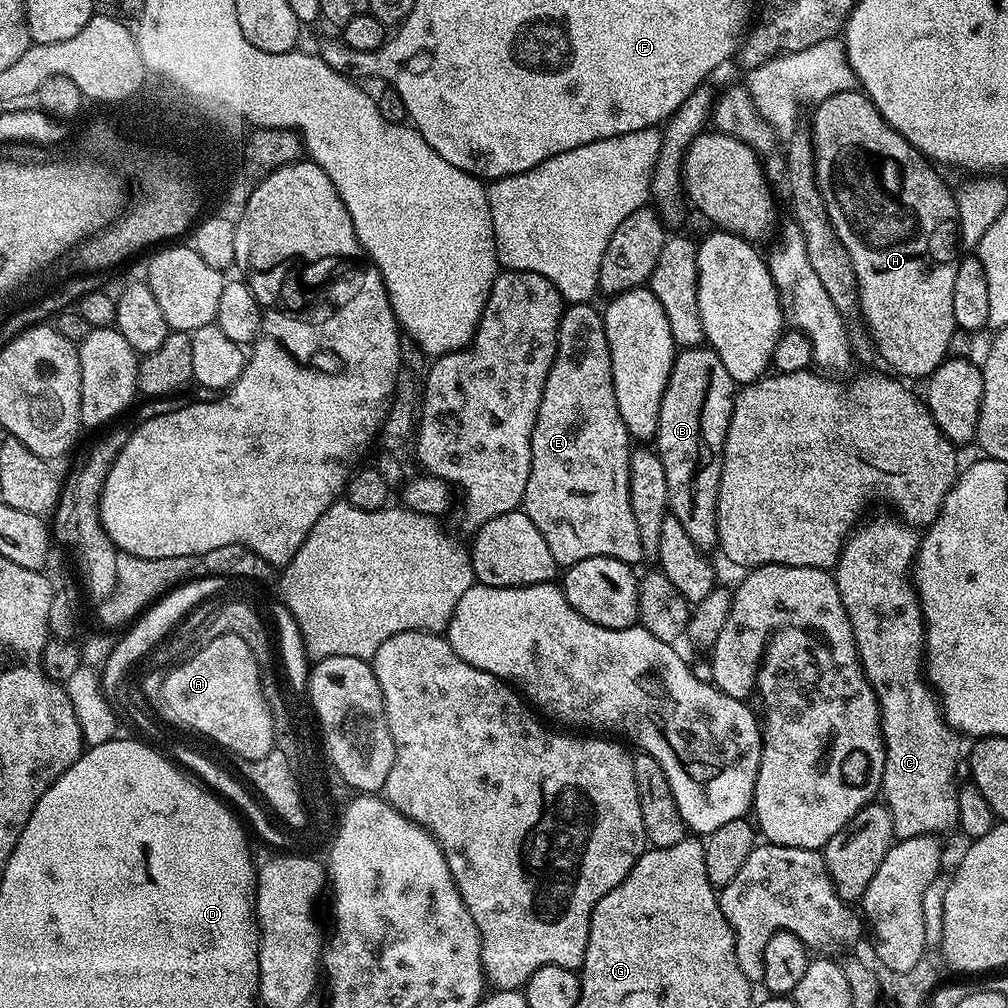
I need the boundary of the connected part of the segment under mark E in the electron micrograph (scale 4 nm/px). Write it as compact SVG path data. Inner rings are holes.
M589 302L586 304L568 304L564 309L562 318L560 319L560 329L558 330L558 338L556 339L556 353L554 354L554 362L550 366L550 374L546 378L546 386L542 390L542 398L538 406L538 414L534 422L534 430L532 431L532 461L530 462L530 478L526 482L526 490L524 491L524 502L522 511L528 515L530 522L534 522L534 526L538 526L538 534L542 534L542 538L546 538L546 546L550 546L550 554L554 554L557 565L571 566L582 562L586 558L594 558L595 556L609 556L615 560L621 560L624 564L633 566L639 565L639 560L645 559L644 551L642 550L642 534L638 534L638 522L634 522L634 510L630 510L630 458L632 457L633 445L630 443L630 437L626 430L626 422L622 422L622 414L618 414L618 402L614 398L614 382L612 381L612 363L610 362L610 346L606 342L606 326L604 318L599 307L595 308L595 303Z

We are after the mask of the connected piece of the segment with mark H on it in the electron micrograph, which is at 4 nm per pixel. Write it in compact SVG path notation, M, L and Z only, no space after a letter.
M863 91L835 92L821 101L810 127L816 181L822 202L826 202L826 214L830 214L830 222L834 230L838 230L838 238L842 238L842 246L846 246L850 262L854 264L860 316L881 358L893 368L889 368L893 373L904 378L927 378L948 356L950 336L957 330L954 274L960 228L953 189L948 189L947 182L935 172L933 161L910 146L910 142L882 118Z

